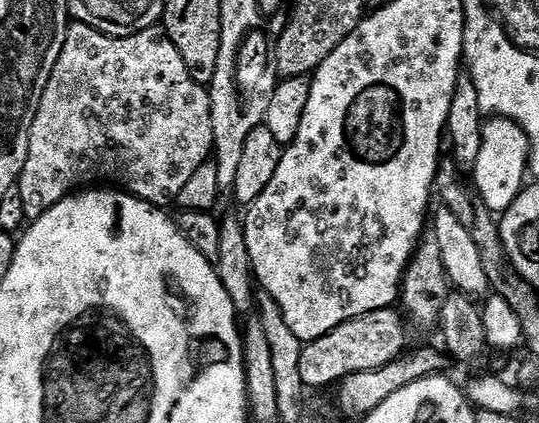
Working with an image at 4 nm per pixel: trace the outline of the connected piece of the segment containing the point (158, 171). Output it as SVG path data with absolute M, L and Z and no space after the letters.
M70 22L67 41L63 45L63 53L51 73L51 81L47 81L47 89L39 101L39 113L31 125L29 134L29 148L27 149L27 161L19 180L19 192L21 191L21 207L25 210L26 220L32 221L43 217L56 203L63 201L68 195L80 192L82 189L92 188L94 185L112 185L128 194L135 195L139 199L145 199L155 207L162 209L176 204L179 193L191 181L195 169L199 165L210 162L213 155L213 126L211 125L211 105L209 104L208 90L202 84L196 83L175 45L169 40L160 26L148 27L134 35L128 35L126 39L112 39L110 35L104 35L94 27L88 27L85 23Z

